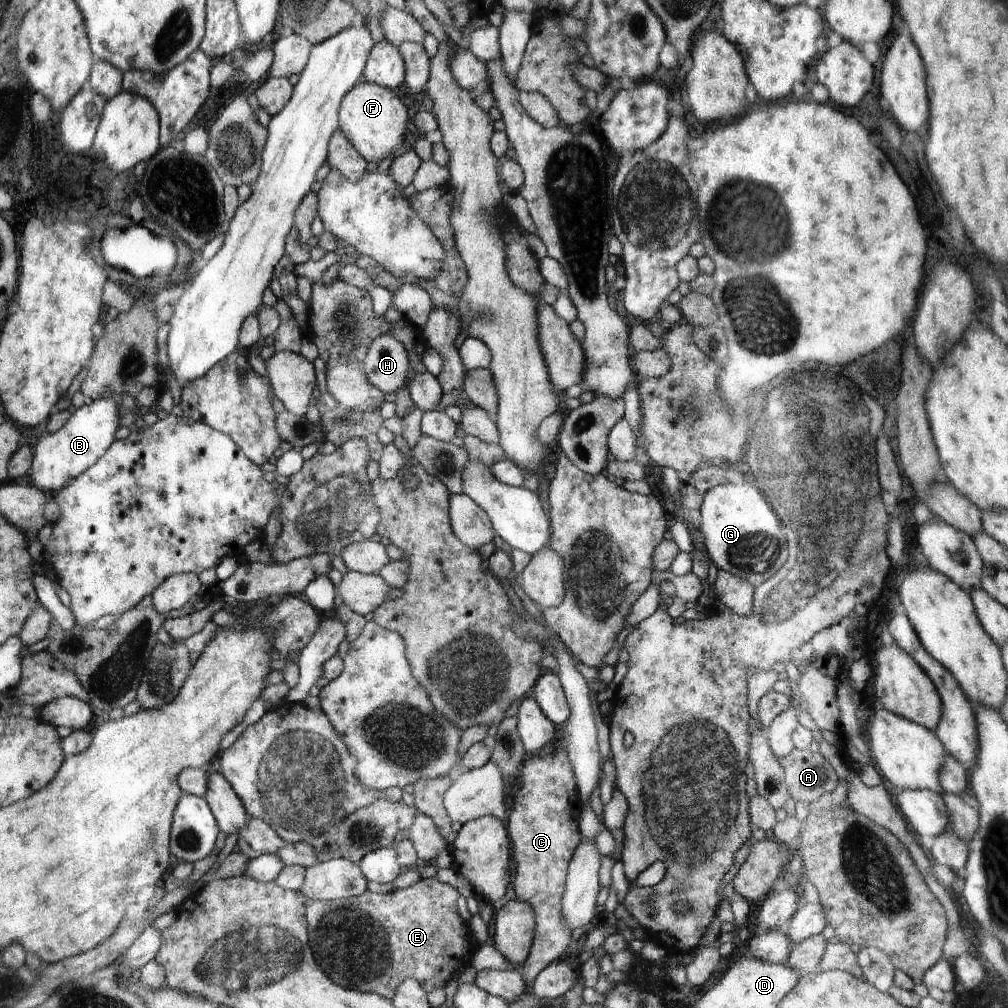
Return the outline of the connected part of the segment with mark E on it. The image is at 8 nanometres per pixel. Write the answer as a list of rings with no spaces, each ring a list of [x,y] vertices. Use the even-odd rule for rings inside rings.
[[[434,877],[421,878],[410,888],[393,889],[384,894],[366,889],[361,895],[349,899],[308,899],[305,902],[305,917],[314,960],[334,984],[363,993],[376,993],[389,1001],[397,986],[408,977],[416,979],[426,992],[443,988],[454,973],[464,972],[470,966],[478,946],[469,924],[456,910],[460,892]]]

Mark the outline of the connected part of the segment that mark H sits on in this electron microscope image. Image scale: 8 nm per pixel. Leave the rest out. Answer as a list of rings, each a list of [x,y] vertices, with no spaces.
[[[392,334],[377,336],[363,362],[369,383],[384,394],[396,394],[407,383],[408,355]]]

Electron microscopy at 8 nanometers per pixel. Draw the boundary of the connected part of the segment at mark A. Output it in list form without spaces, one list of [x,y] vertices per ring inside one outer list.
[[[794,748],[779,763],[784,769],[787,791],[795,802],[810,804],[824,793],[832,792],[839,781],[834,769],[820,752]]]

